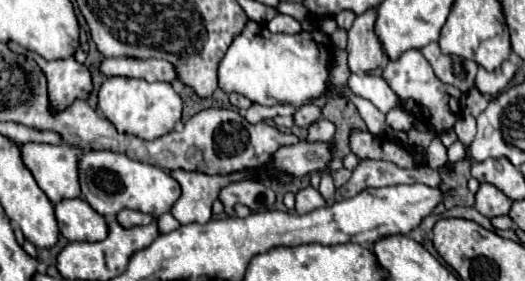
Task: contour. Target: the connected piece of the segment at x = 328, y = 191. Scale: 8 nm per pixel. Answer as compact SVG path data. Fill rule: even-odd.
M328 173L322 175L322 181L320 181L318 191L326 199L326 205L330 205L330 203L336 201L336 187L334 187L334 181L332 181L332 177Z

